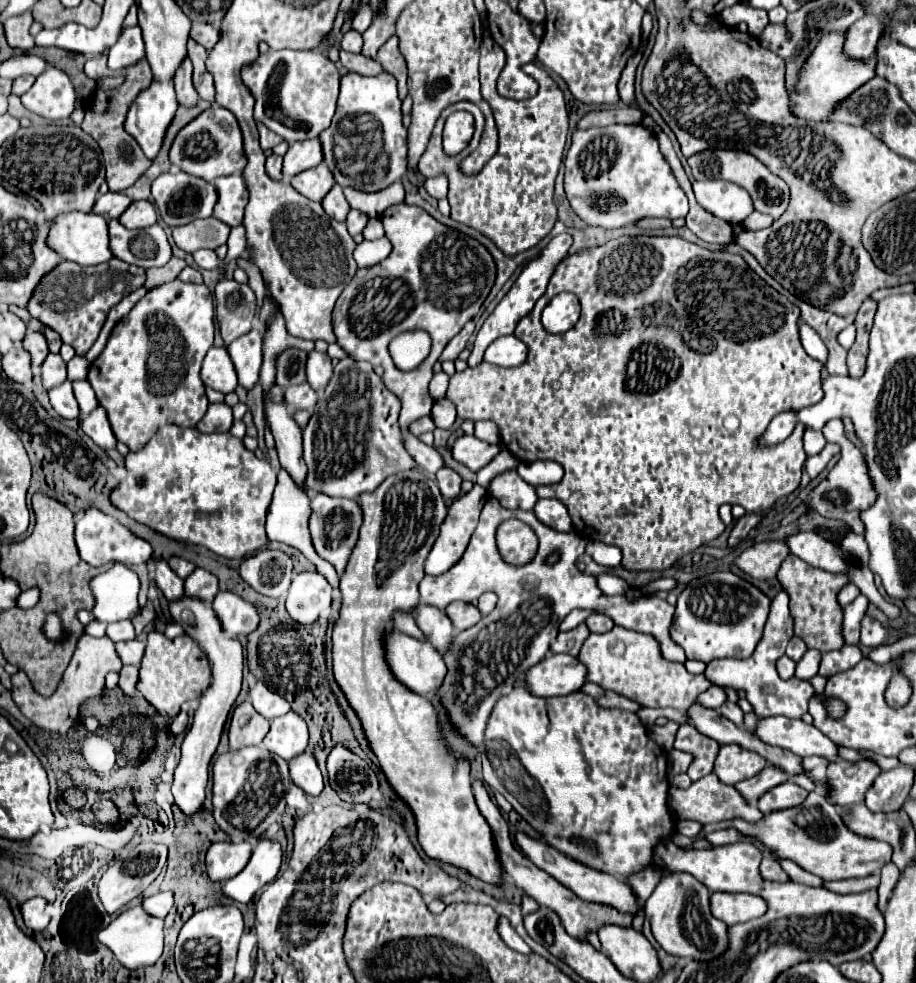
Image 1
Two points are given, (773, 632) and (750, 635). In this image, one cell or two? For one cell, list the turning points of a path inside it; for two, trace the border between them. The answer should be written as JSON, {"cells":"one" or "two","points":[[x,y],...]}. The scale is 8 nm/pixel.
{"cells":"two","points":[[707,664],[714,659],[745,659],[752,655],[762,638],[771,600]]}

